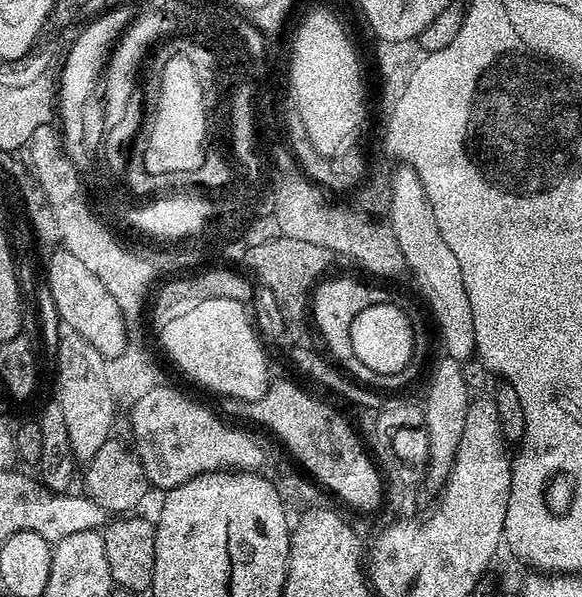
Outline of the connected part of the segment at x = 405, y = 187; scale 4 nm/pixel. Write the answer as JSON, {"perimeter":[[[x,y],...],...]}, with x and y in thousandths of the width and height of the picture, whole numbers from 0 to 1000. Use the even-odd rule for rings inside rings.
{"perimeter":[[[692,276],[686,288],[672,293],[674,337],[668,352],[668,372],[675,390],[682,397],[682,410],[689,410],[689,424],[699,439],[699,454],[713,459],[713,474],[754,546],[754,568],[761,573],[759,585],[771,600],[802,605],[802,600],[818,593],[816,566],[813,564],[813,518],[806,518],[806,491],[799,491],[799,471],[792,464],[792,444],[785,444],[785,430],[778,430],[778,417],[765,410],[758,390],[751,384],[751,370],[737,337],[730,330],[730,317],[704,280]]]}

